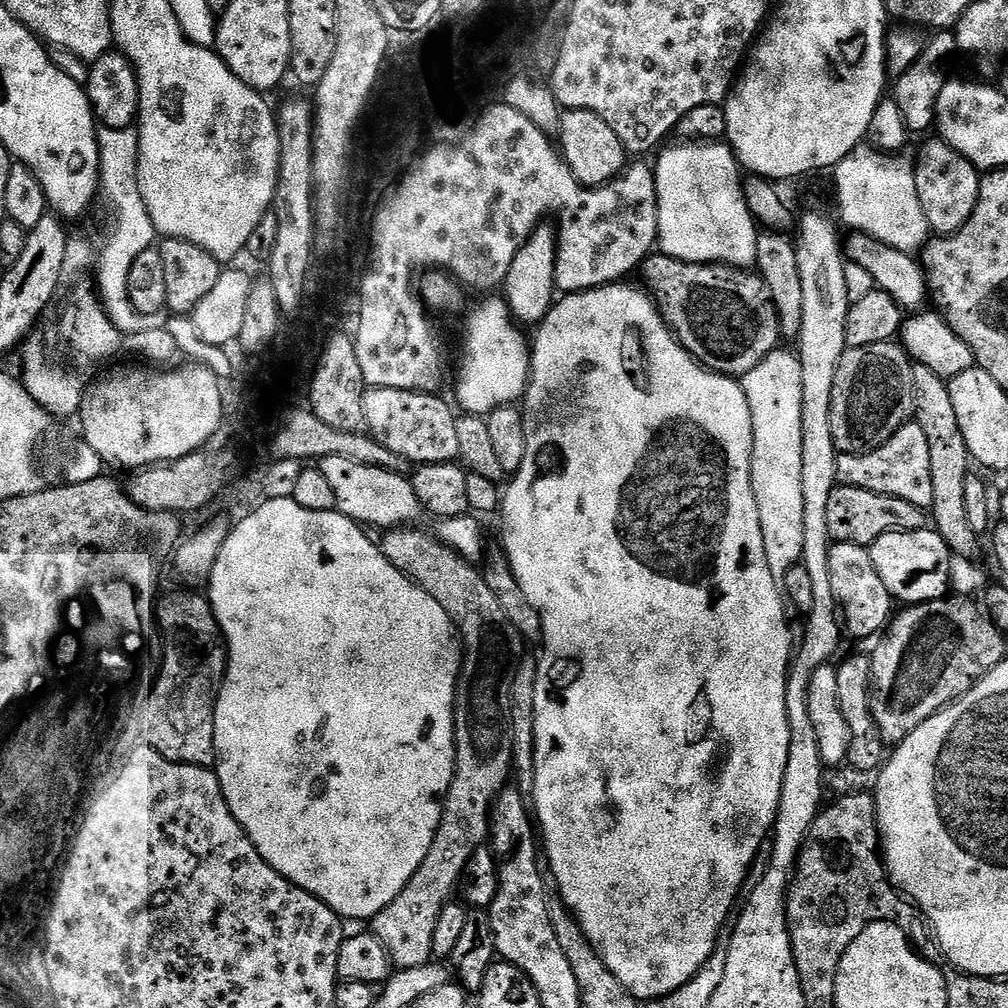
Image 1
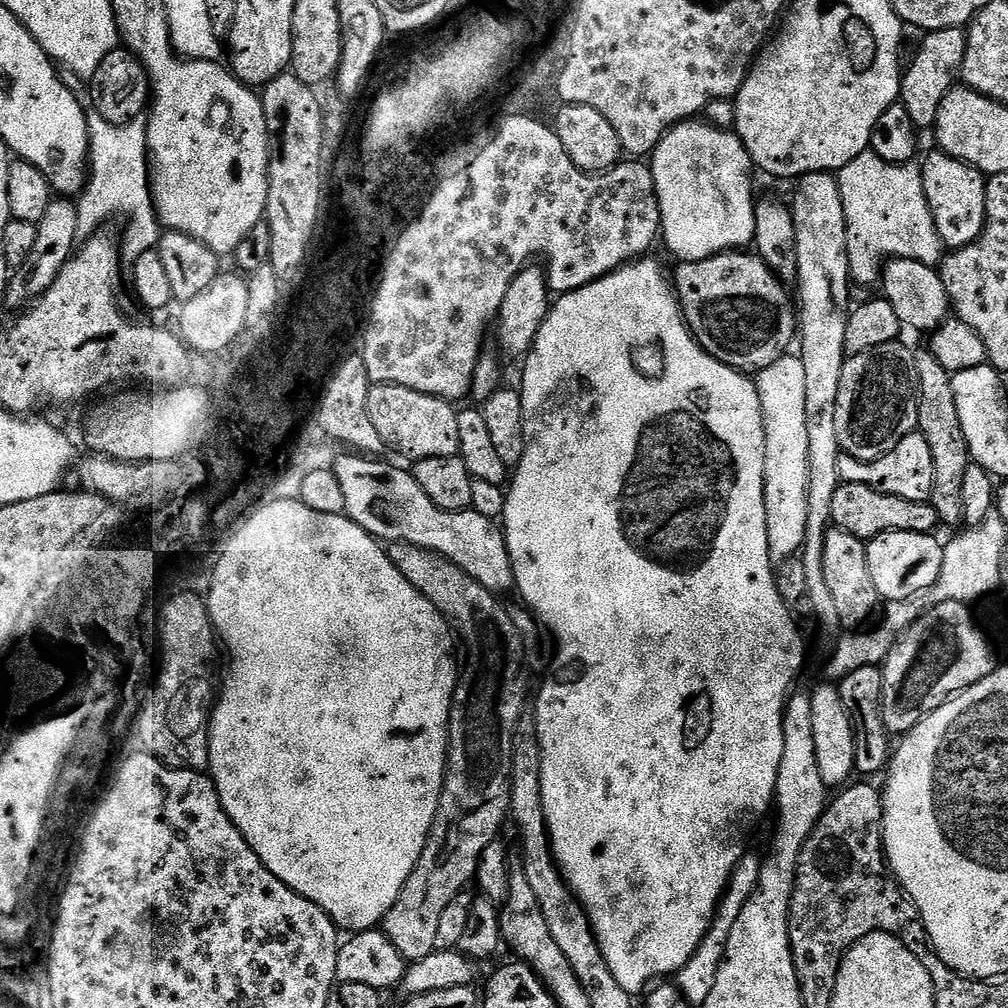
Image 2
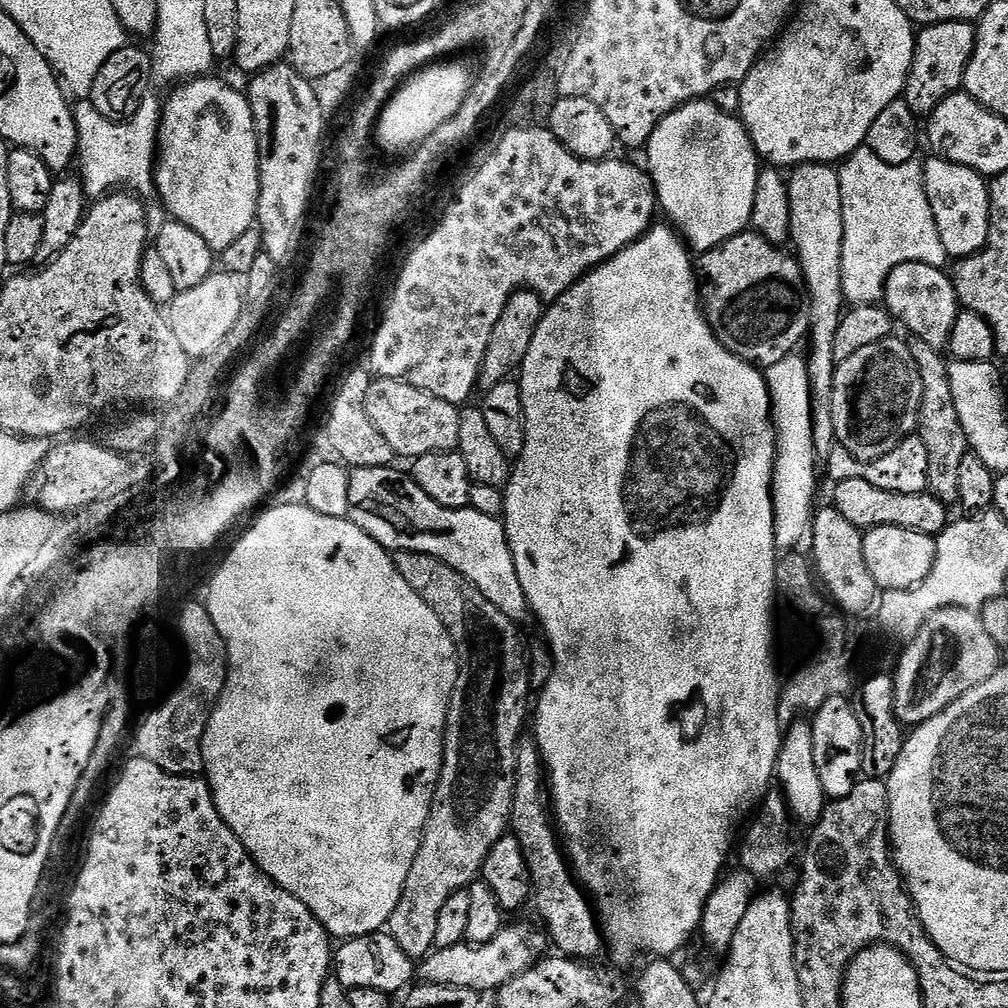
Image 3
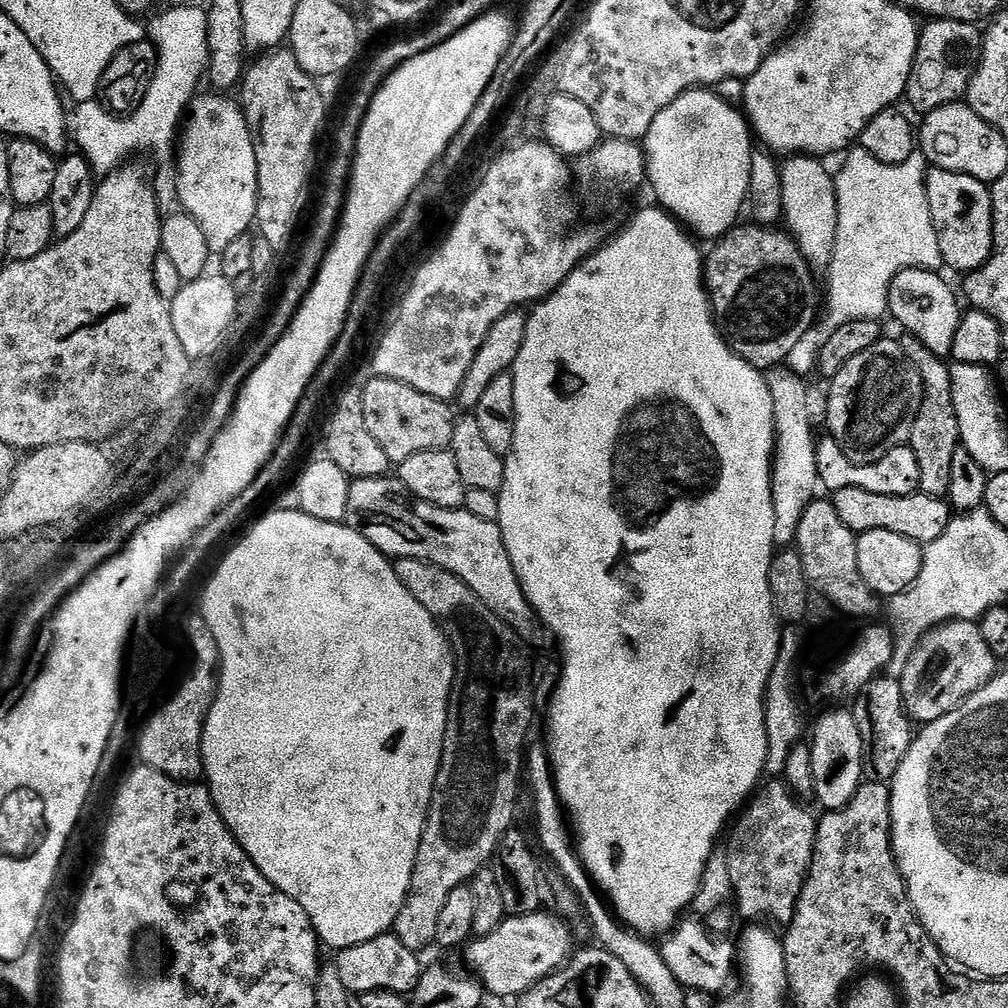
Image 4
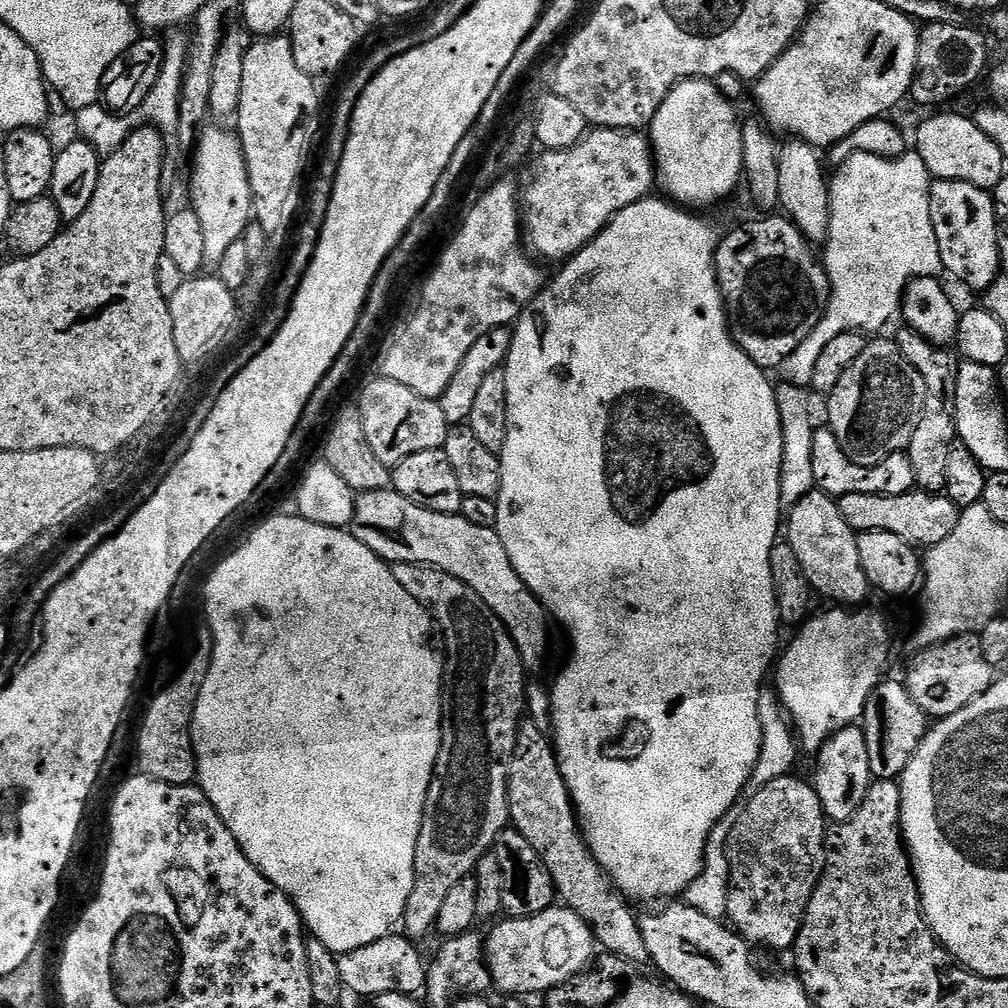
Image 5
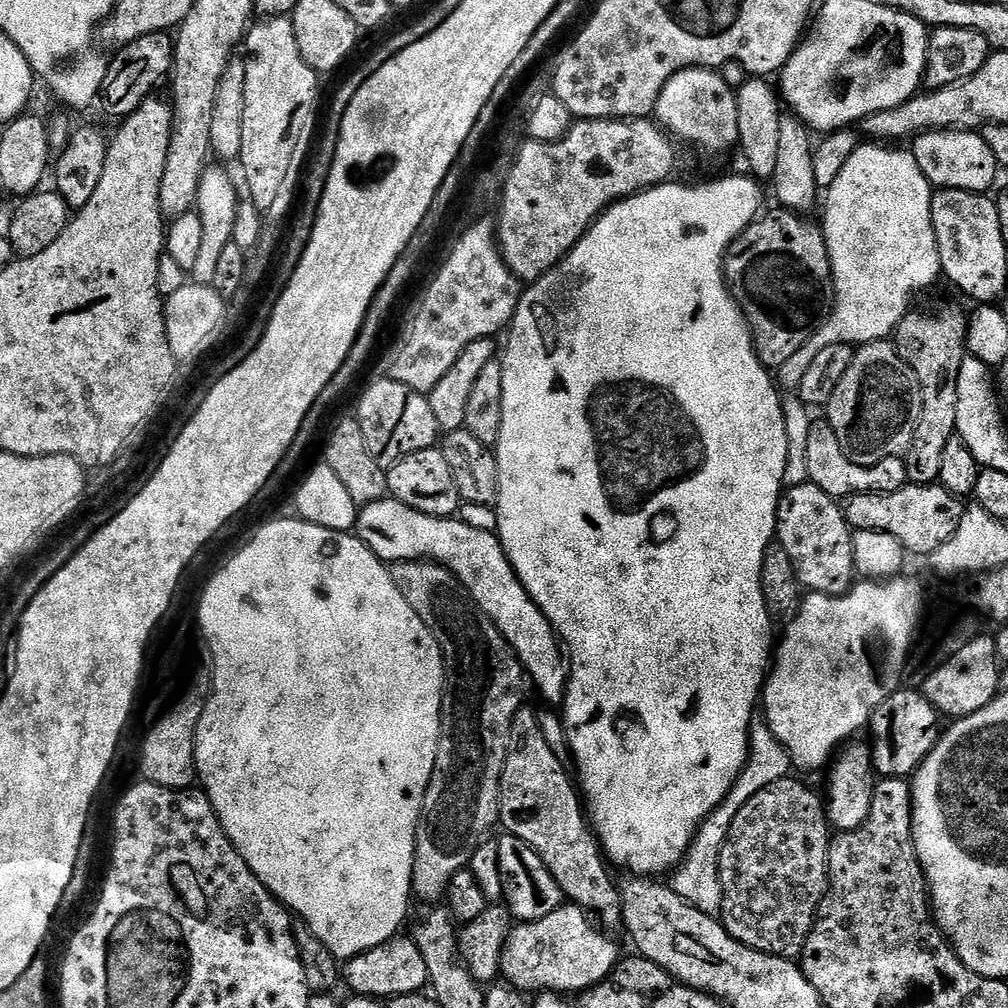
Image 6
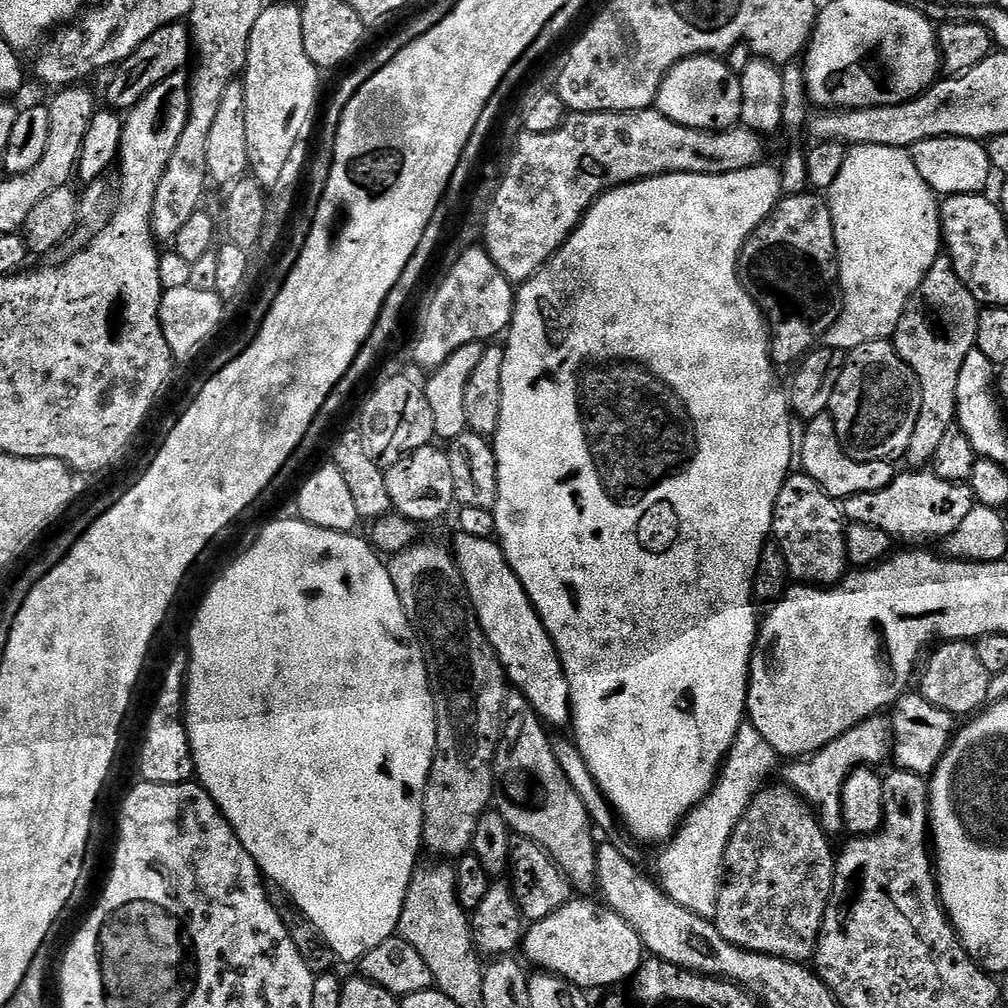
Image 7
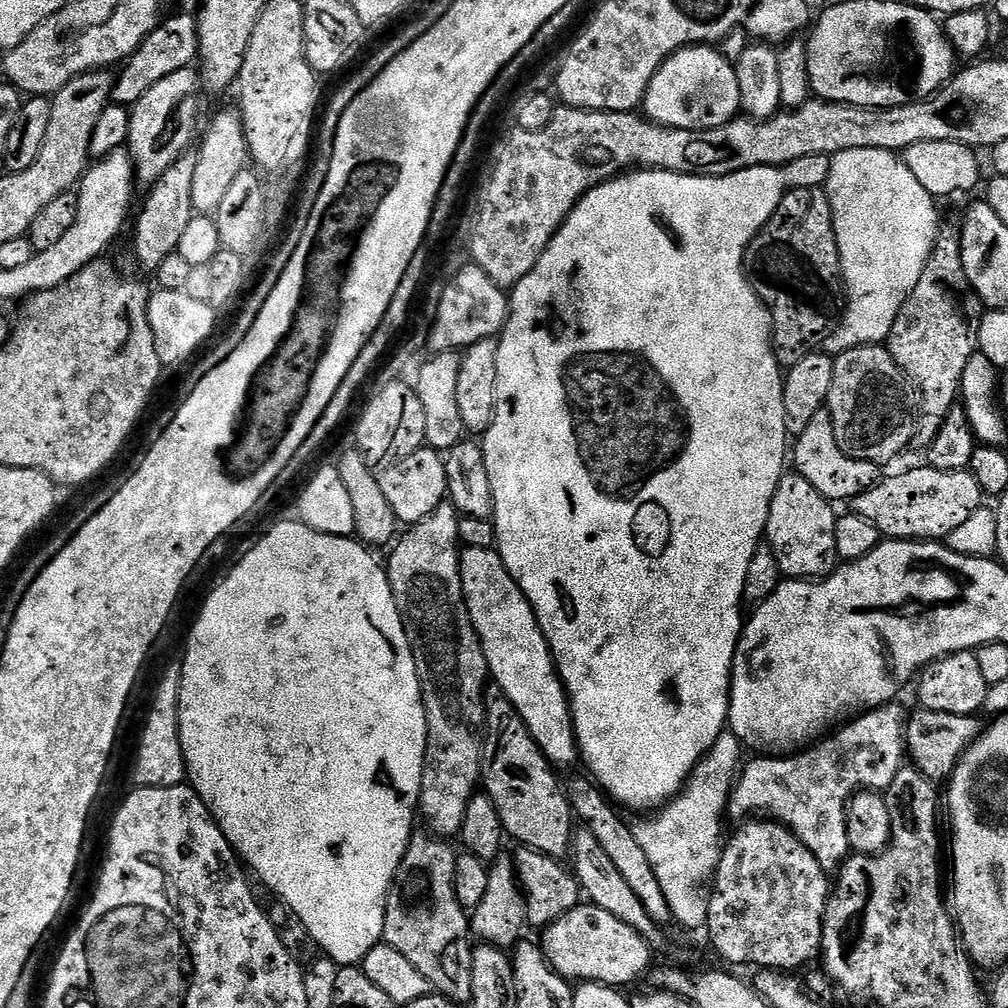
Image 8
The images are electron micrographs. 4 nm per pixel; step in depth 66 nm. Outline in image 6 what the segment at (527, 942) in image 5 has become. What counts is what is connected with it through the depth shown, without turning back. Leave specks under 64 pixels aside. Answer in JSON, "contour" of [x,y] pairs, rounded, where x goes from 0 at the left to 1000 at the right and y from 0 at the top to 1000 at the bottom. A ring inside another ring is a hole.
{"contour":[[[566,895],[557,897],[550,907],[542,907],[542,911],[534,911],[534,915],[513,916],[505,924],[498,942],[499,971],[521,986],[574,986],[588,980],[602,970],[617,951],[614,938],[598,927],[603,928],[592,920],[584,906]]]}

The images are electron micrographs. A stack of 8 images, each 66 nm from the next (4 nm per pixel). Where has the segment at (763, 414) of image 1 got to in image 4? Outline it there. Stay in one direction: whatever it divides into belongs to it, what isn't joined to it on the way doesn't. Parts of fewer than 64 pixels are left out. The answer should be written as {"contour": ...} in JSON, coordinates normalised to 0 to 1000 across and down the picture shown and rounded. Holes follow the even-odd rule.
{"contour":[[[771,363],[761,370],[764,395],[768,399],[770,447],[766,457],[766,493],[768,494],[768,541],[782,542],[792,530],[796,510],[812,492],[810,461],[811,430],[806,430],[806,405],[802,402],[802,380],[799,374]]]}

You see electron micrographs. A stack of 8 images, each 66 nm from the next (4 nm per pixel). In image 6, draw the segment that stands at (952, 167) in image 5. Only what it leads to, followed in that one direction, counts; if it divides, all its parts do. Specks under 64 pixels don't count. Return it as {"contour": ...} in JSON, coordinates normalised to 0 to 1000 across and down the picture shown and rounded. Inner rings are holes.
{"contour":[[[971,130],[915,131],[904,140],[903,150],[911,161],[911,169],[915,169],[915,173],[926,188],[941,187],[976,192],[981,189],[980,186],[988,179],[990,164],[986,157],[986,149],[978,145],[975,134]]]}

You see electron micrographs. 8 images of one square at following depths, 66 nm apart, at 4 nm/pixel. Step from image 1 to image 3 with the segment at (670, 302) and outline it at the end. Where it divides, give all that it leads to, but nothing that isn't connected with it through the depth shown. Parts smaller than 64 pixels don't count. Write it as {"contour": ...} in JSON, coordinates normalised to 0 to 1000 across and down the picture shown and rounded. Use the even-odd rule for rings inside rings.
{"contour":[[[738,229],[697,251],[692,258],[692,297],[698,318],[718,346],[741,361],[762,366],[787,352],[802,332],[798,273],[789,253],[782,254],[758,234]]]}

